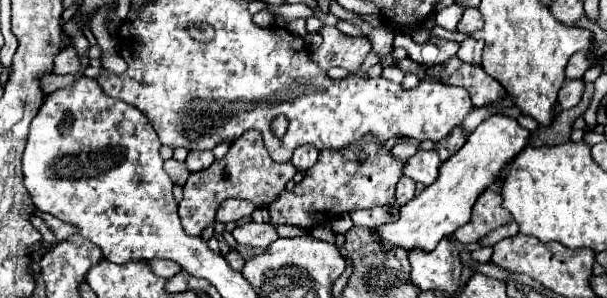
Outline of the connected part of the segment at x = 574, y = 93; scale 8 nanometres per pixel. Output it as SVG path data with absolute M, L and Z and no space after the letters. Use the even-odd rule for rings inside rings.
M565 80L561 90L559 90L559 104L563 110L569 110L573 106L579 104L581 100L581 94L583 94L583 80Z

